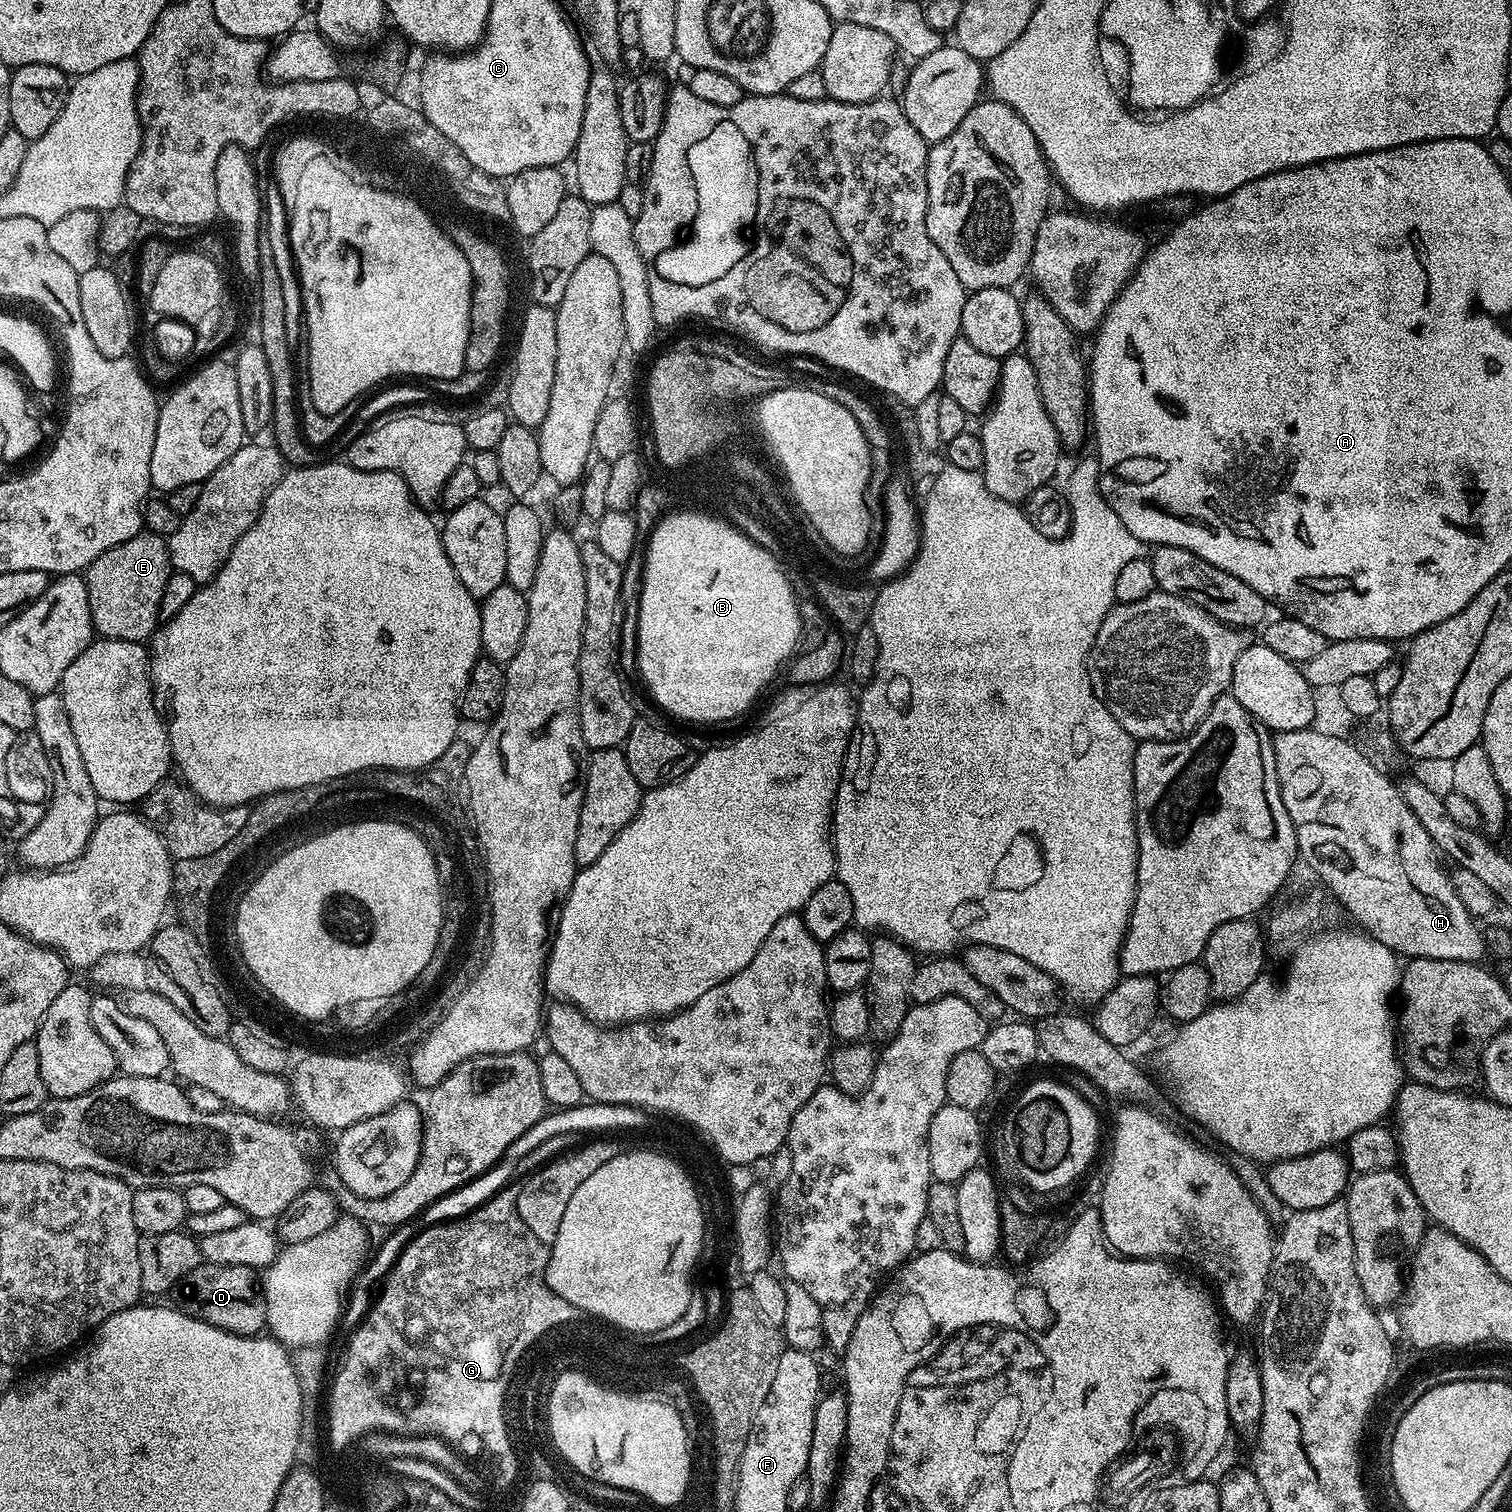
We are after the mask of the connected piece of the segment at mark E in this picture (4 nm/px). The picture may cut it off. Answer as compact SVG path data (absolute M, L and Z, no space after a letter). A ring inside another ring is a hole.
M147 530L94 558L86 579L95 635L135 644L151 641L161 623L162 590L166 590L169 575L167 539Z

